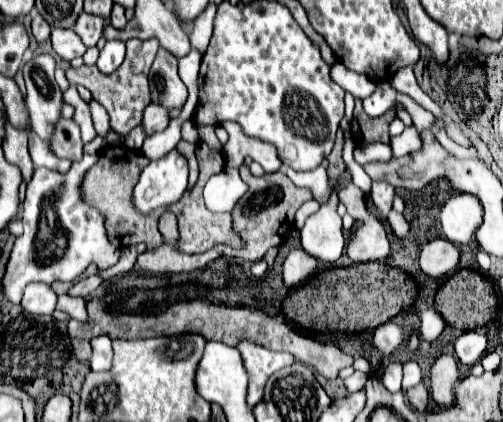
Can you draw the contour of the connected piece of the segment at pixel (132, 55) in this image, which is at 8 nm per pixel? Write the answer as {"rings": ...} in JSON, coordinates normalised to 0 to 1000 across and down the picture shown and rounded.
{"rings":[[[254,92],[250,97],[250,140],[223,178],[207,178],[195,159],[163,154],[159,164],[135,159],[131,164],[131,182],[135,182],[135,192],[143,201],[167,201],[183,220],[183,230],[215,263],[219,301],[231,315],[250,325],[270,296],[278,296],[278,273],[282,273],[286,254],[298,244],[294,168],[298,168],[298,154],[302,154],[306,135],[310,135],[310,121],[314,121],[310,92],[298,92],[298,97]]]}

